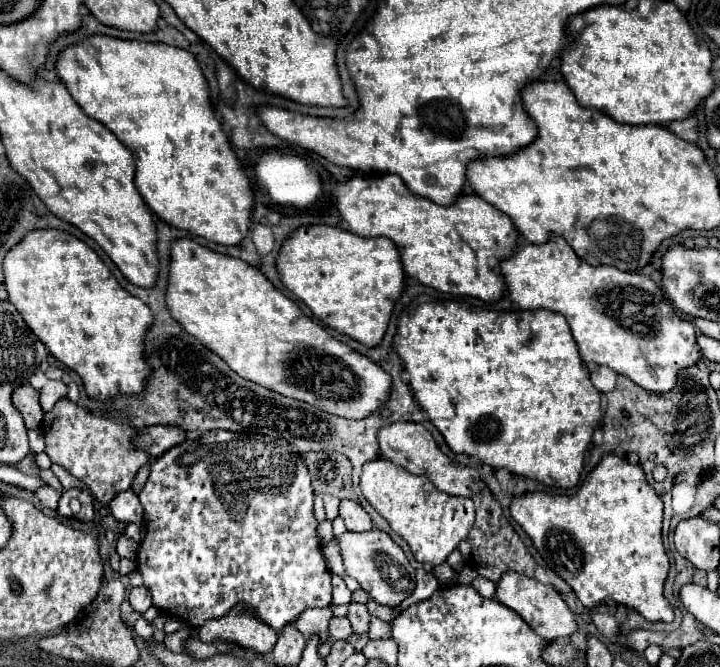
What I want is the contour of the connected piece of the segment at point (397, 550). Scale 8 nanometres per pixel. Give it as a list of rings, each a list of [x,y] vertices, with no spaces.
[[[365,531],[365,533],[351,533],[339,537],[343,561],[347,573],[359,581],[359,585],[381,605],[399,605],[415,591],[415,569],[411,567],[409,559],[405,557],[403,549],[383,531]]]

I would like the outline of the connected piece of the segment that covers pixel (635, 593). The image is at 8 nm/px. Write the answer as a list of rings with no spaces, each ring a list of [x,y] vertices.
[[[605,455],[575,493],[525,493],[523,497],[515,497],[515,501],[511,503],[511,515],[531,537],[549,569],[553,569],[563,581],[571,585],[585,607],[595,607],[613,599],[615,603],[641,613],[647,621],[673,621],[673,607],[663,595],[663,585],[671,567],[661,539],[663,501],[647,483],[645,473],[639,465],[631,465],[627,459],[621,459],[617,455]]]

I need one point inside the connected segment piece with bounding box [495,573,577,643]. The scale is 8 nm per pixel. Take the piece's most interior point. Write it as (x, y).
(541, 606)

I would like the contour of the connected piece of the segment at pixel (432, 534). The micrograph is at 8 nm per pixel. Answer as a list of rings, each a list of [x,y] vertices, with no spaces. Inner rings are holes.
[[[375,459],[363,465],[361,491],[365,499],[381,513],[393,531],[397,531],[423,565],[437,567],[447,561],[451,551],[469,535],[475,521],[475,507],[471,499],[453,497],[439,491],[425,475],[413,475],[389,459]]]

